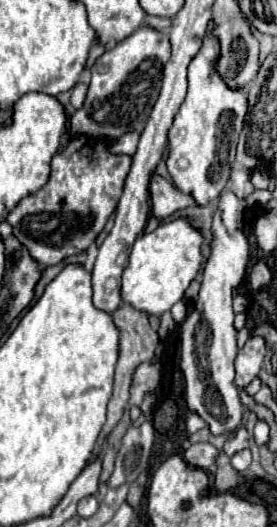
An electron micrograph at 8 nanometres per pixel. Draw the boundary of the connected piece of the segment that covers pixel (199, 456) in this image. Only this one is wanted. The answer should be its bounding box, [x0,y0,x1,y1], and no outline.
[183,442,219,470]

